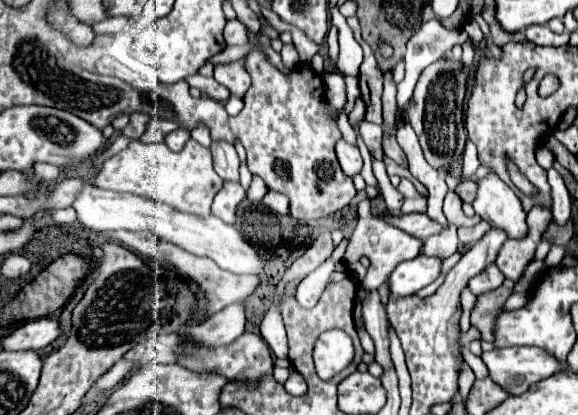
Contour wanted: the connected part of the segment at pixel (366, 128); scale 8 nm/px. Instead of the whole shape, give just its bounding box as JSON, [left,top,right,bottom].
[360,121,384,161]

